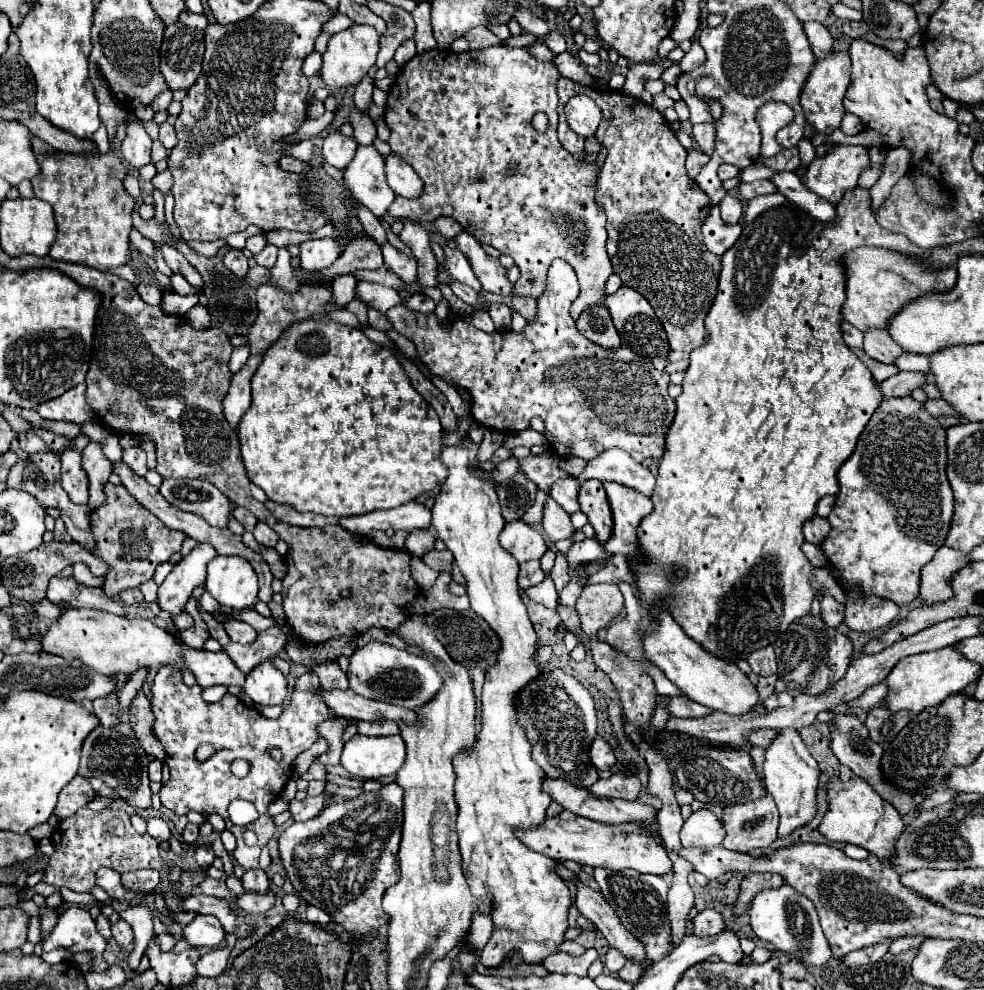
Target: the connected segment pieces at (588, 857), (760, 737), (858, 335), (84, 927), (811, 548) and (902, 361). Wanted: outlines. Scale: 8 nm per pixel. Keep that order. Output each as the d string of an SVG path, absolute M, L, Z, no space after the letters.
M562 811L558 817L546 819L538 829L528 829L526 833L522 833L522 841L526 841L530 849L546 853L554 859L572 859L582 865L606 867L614 871L636 869L640 873L664 875L670 873L672 861L668 859L666 849L660 845L660 839L656 837L658 833L658 821L654 821L650 827L644 827L642 823L608 825Z
M758 729L756 733L750 735L750 741L752 745L762 745L762 747L768 747L772 745L772 741L778 737L778 731L772 731L772 729Z
M842 321L842 337L848 347L862 347L862 331L848 321Z
M68 907L62 911L58 925L50 933L50 937L44 941L44 951L52 949L68 949L72 953L78 951L92 951L94 953L94 965L92 969L106 969L106 961L102 959L106 939L98 933L94 919L84 907Z
M802 543L802 553L810 559L810 563L812 565L816 565L816 567L826 567L826 559L822 557L822 551L816 547L816 545L812 545L812 543Z
M902 353L894 365L900 371L928 371L930 369L930 359L926 355L912 355L912 353Z

